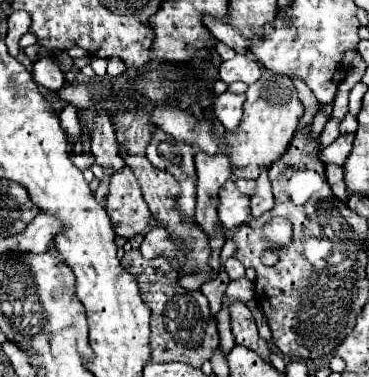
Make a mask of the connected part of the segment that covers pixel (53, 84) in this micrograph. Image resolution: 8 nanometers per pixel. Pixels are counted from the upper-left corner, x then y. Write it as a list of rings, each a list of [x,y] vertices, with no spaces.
[[[41,57],[35,65],[33,65],[33,79],[43,85],[49,91],[57,91],[63,87],[65,77],[61,67],[51,59],[51,57]]]

